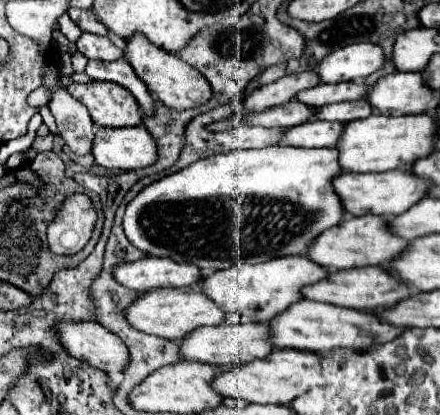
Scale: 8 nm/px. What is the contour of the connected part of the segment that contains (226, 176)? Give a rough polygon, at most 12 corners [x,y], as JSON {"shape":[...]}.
{"shape":[[336,148],[196,160],[124,234],[204,274],[302,254],[342,220]]}

